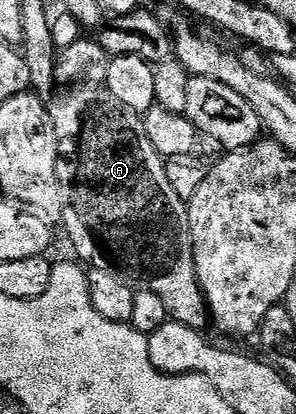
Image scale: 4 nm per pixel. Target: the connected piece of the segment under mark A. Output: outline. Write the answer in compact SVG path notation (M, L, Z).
M89 84L84 88L73 88L70 94L65 94L62 98L57 98L54 102L48 103L49 115L55 124L55 136L57 137L57 175L59 176L59 188L61 189L61 213L60 221L65 221L65 230L69 233L69 242L73 245L73 250L78 254L86 267L107 268L116 274L122 274L124 278L134 287L150 290L163 300L167 307L170 319L183 324L192 330L204 331L205 325L208 327L211 322L211 315L205 304L205 294L201 291L201 286L197 283L197 273L195 272L195 260L193 259L193 241L189 231L189 220L187 217L187 202L182 191L171 180L167 180L165 171L165 159L159 152L155 152L155 144L147 140L145 131L145 120L140 113L132 111L127 104L115 100L111 92L97 84Z

